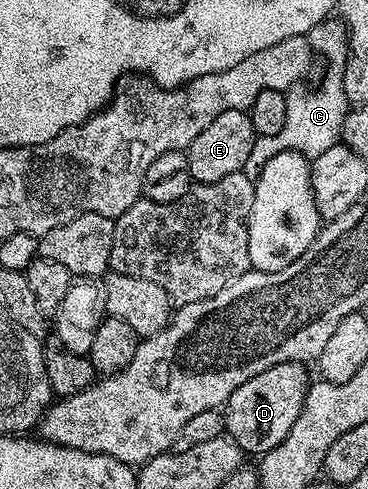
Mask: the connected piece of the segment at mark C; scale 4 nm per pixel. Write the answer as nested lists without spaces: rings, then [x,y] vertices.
[[[331,16],[312,27],[307,38],[313,53],[328,60],[328,75],[322,80],[322,88],[312,90],[304,88],[305,86],[297,86],[288,90],[285,125],[278,134],[257,136],[254,148],[246,160],[243,172],[253,180],[260,177],[266,163],[282,152],[298,152],[313,160],[323,151],[330,150],[331,146],[341,143],[343,139],[345,118],[350,111],[345,92],[345,72],[351,52],[348,30],[343,20]]]

